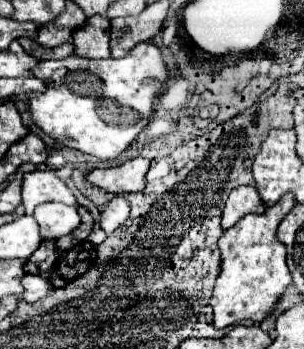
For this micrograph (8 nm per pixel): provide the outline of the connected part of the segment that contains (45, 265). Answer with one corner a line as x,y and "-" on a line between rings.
43,240
41,248
37,248
37,252
33,252
33,256
29,256
29,260
25,260
25,272
27,274
45,274
47,270
53,268
55,262
57,262
55,242

